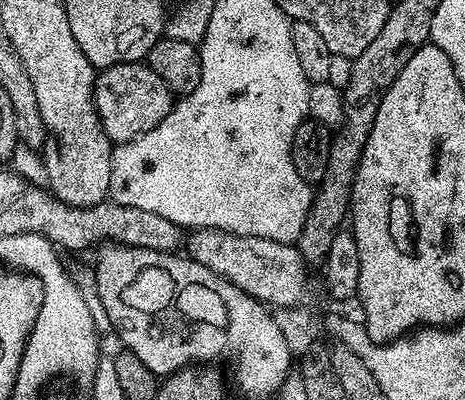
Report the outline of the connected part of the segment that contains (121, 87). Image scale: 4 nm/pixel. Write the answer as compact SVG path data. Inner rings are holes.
M147 62L103 68L96 77L96 112L106 137L114 145L129 143L154 129L172 111L174 96Z

